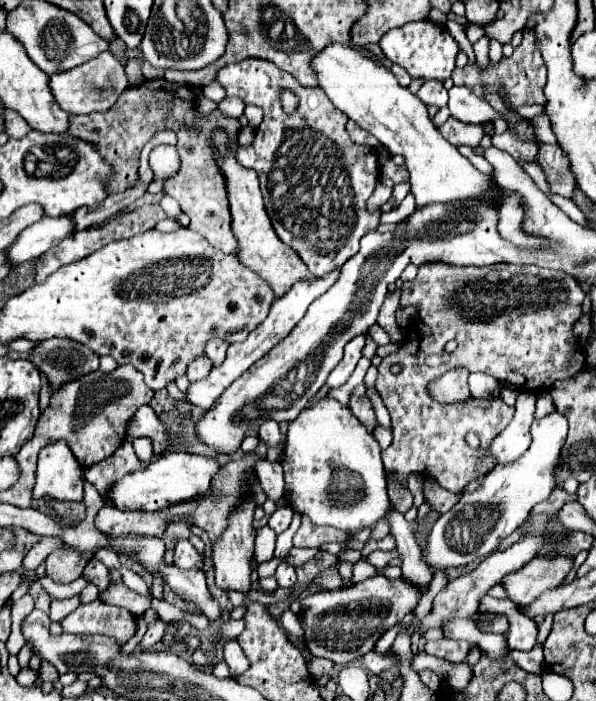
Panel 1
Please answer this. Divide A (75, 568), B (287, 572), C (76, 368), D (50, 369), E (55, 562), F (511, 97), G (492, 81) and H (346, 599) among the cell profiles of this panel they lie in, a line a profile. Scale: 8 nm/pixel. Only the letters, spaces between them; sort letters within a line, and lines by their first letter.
A E
B
C D
F G
H

